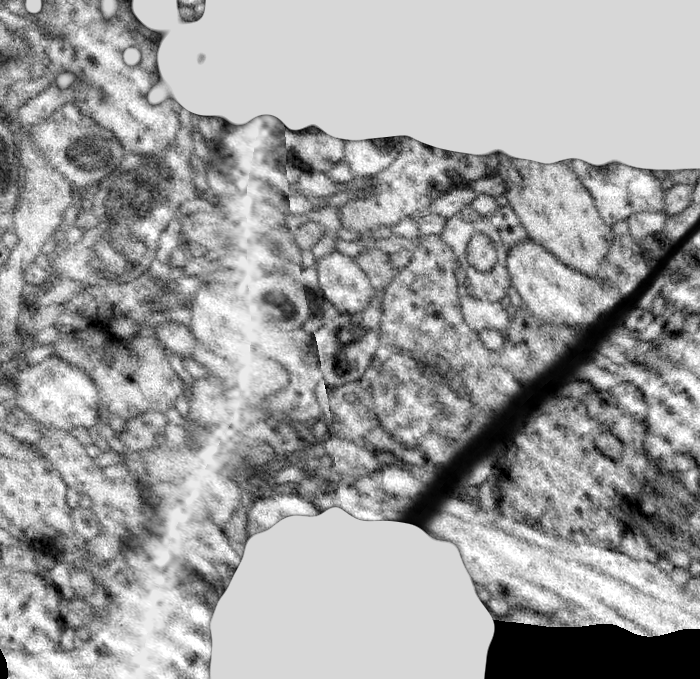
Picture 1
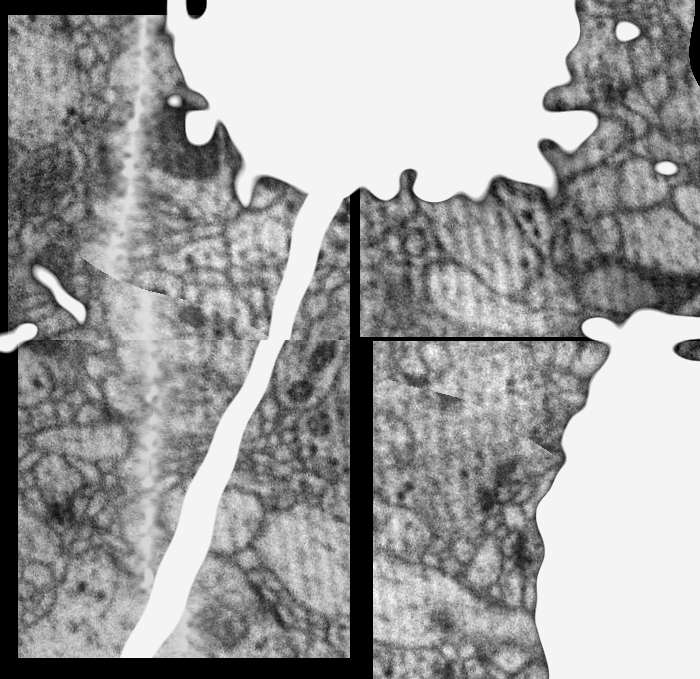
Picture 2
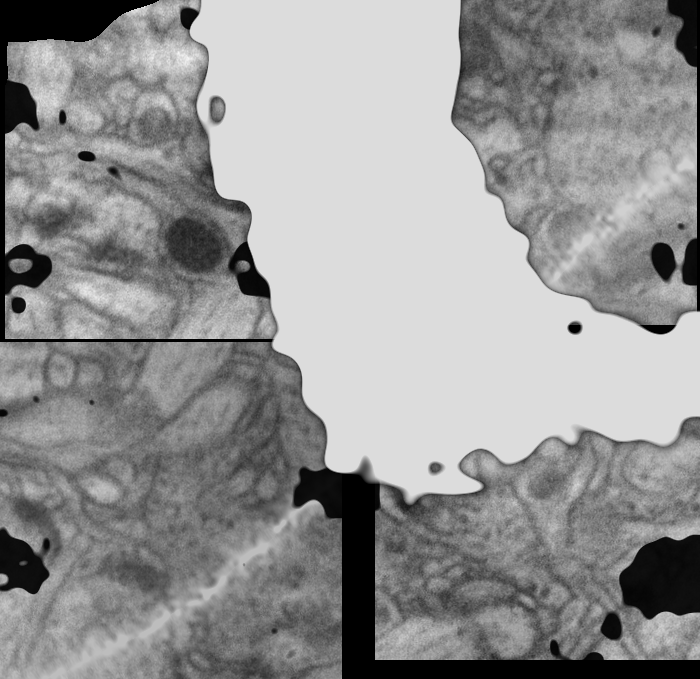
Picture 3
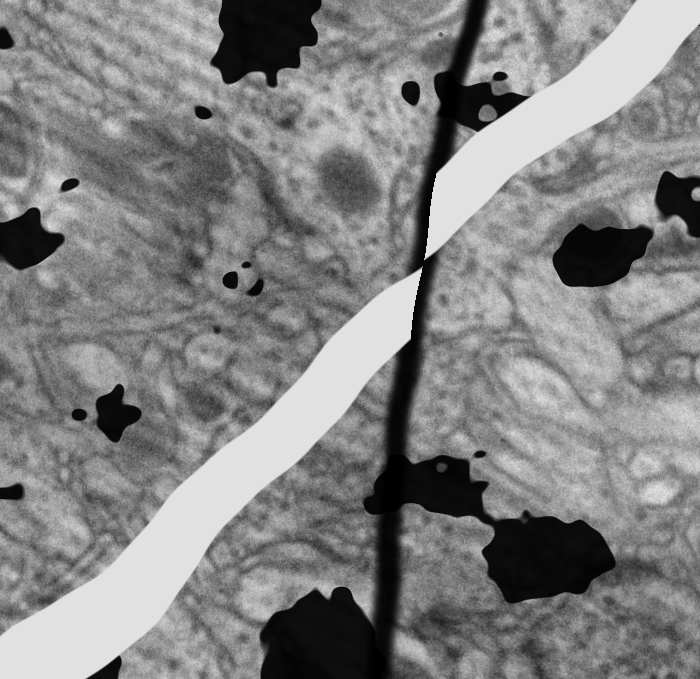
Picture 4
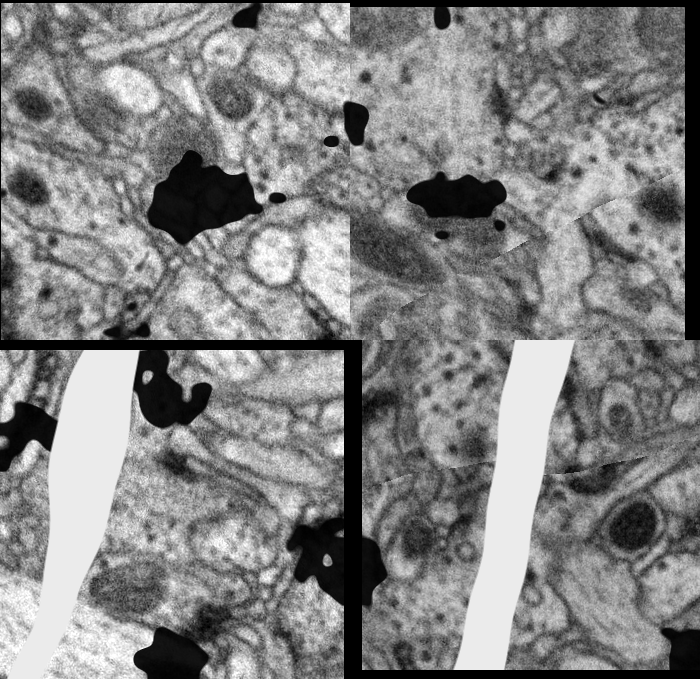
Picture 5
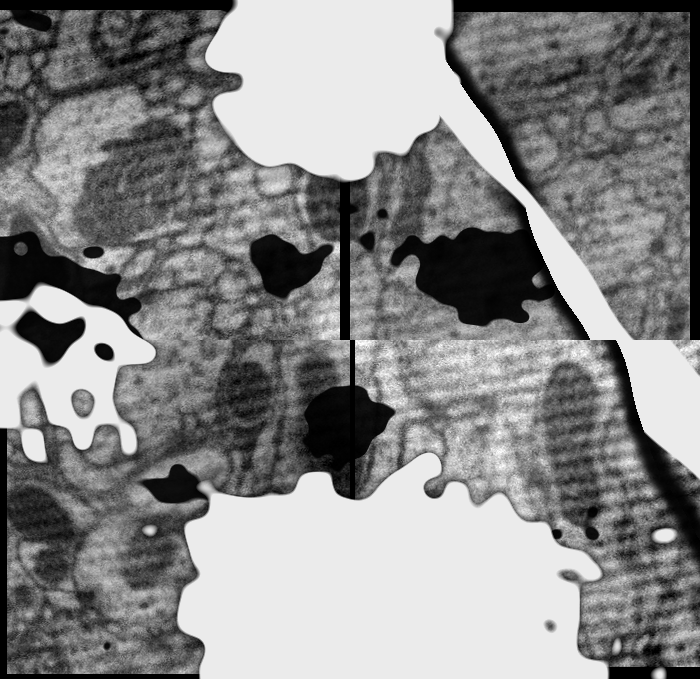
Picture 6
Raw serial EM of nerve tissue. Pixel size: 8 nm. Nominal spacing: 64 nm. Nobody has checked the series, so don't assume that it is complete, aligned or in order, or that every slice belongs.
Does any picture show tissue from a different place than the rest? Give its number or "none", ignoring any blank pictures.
6

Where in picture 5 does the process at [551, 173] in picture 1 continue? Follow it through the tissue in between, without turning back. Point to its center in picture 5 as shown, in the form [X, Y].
[603, 593]

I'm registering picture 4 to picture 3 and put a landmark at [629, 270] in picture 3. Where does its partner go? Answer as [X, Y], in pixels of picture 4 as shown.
[111, 175]

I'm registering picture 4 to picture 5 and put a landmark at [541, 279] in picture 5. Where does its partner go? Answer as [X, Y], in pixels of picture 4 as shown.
[212, 234]

